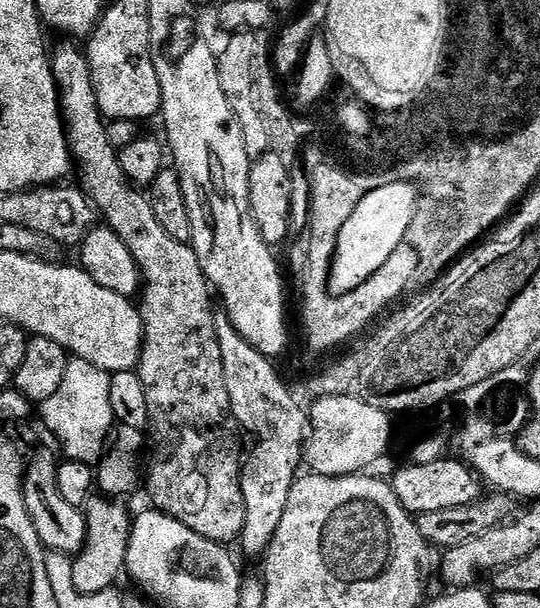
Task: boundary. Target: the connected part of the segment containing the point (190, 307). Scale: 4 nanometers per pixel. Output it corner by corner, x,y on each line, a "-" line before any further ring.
59,40
56,46
50,51
51,71
55,77
55,83
59,89
59,110
63,114
63,128
67,132
67,146
71,150
71,157
74,165
79,170
79,179
77,185
83,191
83,195
91,201
97,211
98,217
113,232
117,232
117,236
121,236
121,241
125,243
125,248
129,248
129,252
133,252
133,260
137,260
139,270
143,274
145,285
141,290
141,299
138,303
139,315
143,321
143,351
139,357
139,365
137,373
141,384
145,384
145,404
149,404
149,452
151,450
151,459
145,462
145,482
147,478
147,494
151,497
150,505
156,510
160,510
162,514
167,514
173,520
177,520
181,524
185,524
185,528
189,528
193,532
197,532
197,536
205,536
205,540
213,540
220,544
231,544
231,541
242,539
243,529
245,528
245,498
241,492
241,454
239,458
239,450
235,447
235,434
233,429
233,418
231,412
231,397
229,396
229,388
225,388
225,372
221,368
221,344
217,340
217,328
215,327
215,315
217,313
216,303
213,301
213,287
208,282
205,272
201,268
201,260
197,260
197,252
188,243
181,240
173,240
173,236
169,236
169,232
165,232
165,228
161,228
157,216
153,213
153,204
150,197
140,187
135,186
129,180
129,176
125,176
125,168
121,168
121,160
119,159
119,151
113,148
113,144
109,144
109,132
107,131
108,123
105,121
99,101
97,100
97,88
93,88
93,72
89,68
89,60
87,59
87,51
78,41
75,40

